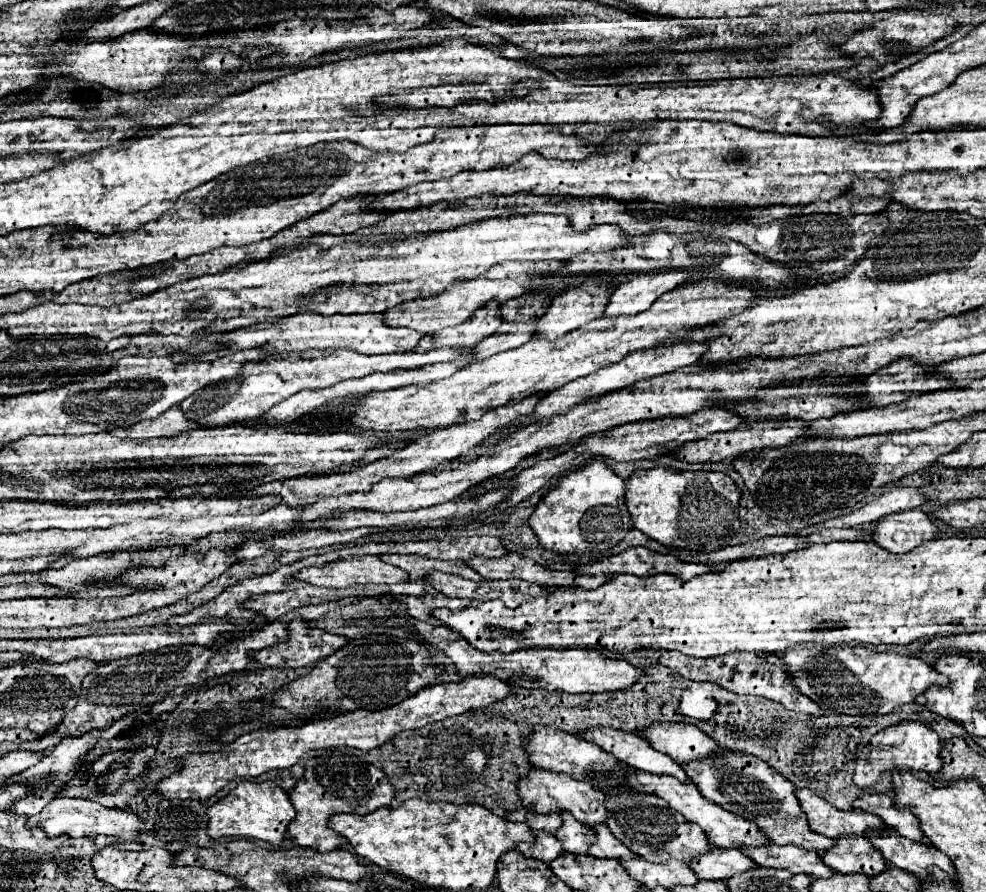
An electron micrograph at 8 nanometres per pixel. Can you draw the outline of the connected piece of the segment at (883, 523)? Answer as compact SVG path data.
M905 510L879 518L871 530L873 542L881 548L905 554L937 536L937 526L921 510Z

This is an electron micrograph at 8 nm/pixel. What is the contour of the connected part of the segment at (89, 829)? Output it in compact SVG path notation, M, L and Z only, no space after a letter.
M57 796L39 814L27 818L27 826L29 828L39 826L41 830L45 830L45 834L49 838L55 838L55 836L61 836L61 834L67 834L71 838L79 838L79 836L95 838L97 834L103 834L103 836L117 836L117 838L123 838L123 840L131 840L131 838L137 836L141 820L131 812L111 810L111 808L101 806L99 802L93 802L93 800Z

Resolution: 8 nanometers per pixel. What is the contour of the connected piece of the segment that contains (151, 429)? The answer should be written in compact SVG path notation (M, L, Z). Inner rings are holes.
M171 406L167 412L163 412L161 416L153 418L153 420L143 420L137 422L133 426L127 428L115 428L111 430L111 434L121 436L121 438L153 438L153 436L177 436L177 434L185 434L189 430L197 430L203 428L201 424L189 420L179 406Z

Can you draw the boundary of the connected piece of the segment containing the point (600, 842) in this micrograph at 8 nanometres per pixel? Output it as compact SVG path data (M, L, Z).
M605 824L593 826L591 832L595 834L595 842L587 850L589 856L593 856L593 858L617 858L617 860L637 858L637 856L633 856L633 852L629 848L621 846L621 842L609 832L609 828Z

